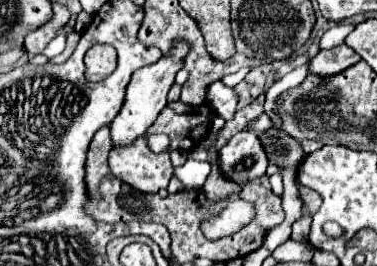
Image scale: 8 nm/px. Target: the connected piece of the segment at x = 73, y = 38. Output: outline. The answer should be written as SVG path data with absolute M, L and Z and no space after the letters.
M70 32L70 34L66 36L66 48L64 48L64 52L62 52L60 56L52 58L50 62L52 62L52 64L62 64L62 62L66 62L66 60L72 56L72 52L74 52L78 40L80 40L80 34L78 34L78 32Z

